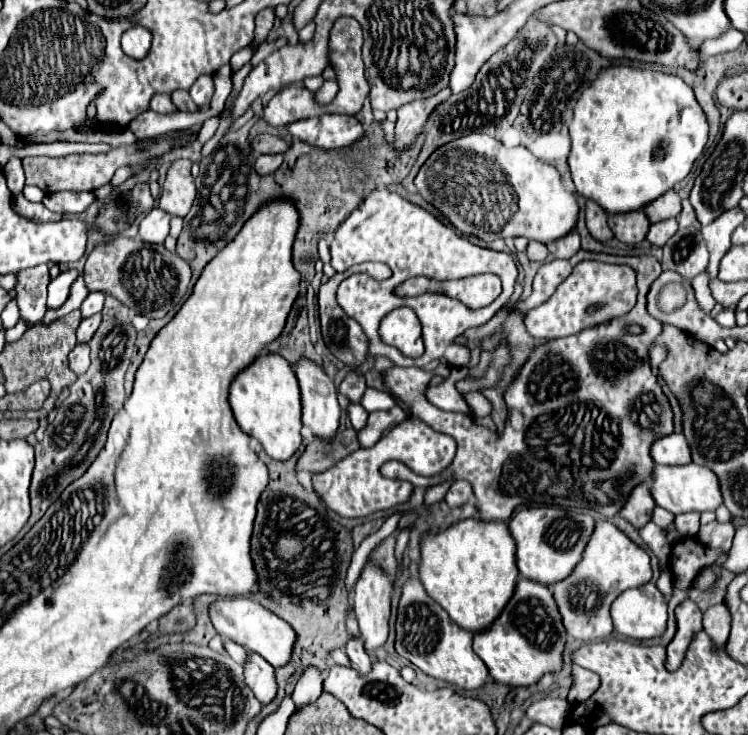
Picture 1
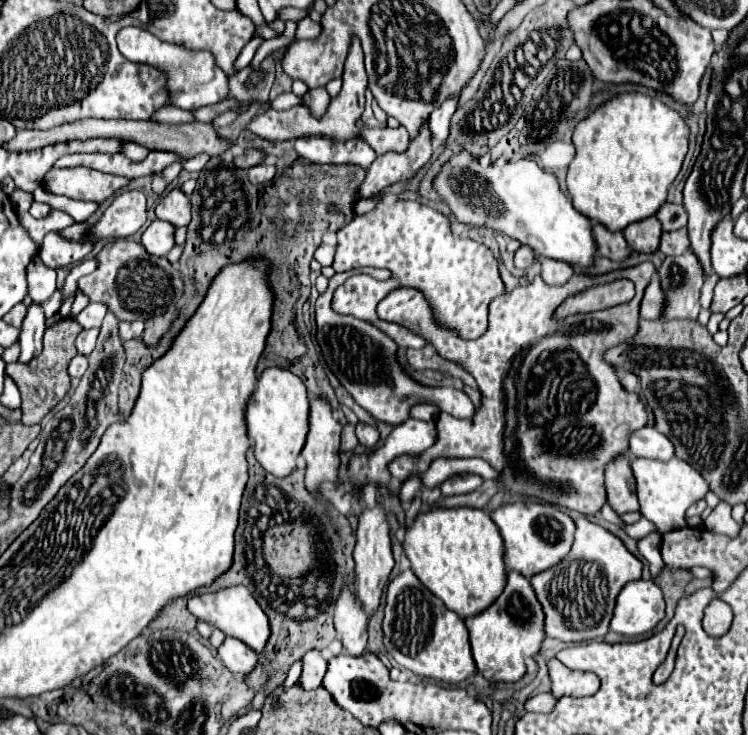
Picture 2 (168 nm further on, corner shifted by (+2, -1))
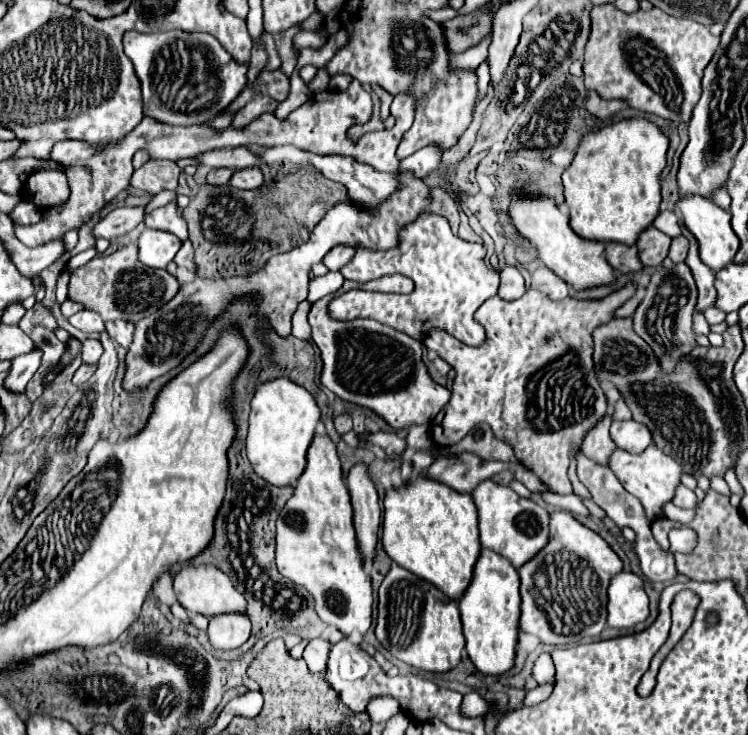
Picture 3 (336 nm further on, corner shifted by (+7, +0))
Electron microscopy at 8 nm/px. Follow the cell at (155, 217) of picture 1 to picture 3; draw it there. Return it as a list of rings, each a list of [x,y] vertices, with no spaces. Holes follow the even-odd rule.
[[[144,229],[144,233],[138,239],[140,263],[150,269],[164,269],[174,259],[180,245],[182,241],[176,239],[176,235],[172,233]]]

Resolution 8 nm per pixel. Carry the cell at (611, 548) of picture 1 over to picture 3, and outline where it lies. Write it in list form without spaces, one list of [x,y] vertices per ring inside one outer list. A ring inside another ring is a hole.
[[[552,511],[550,513],[550,539],[548,545],[534,555],[524,567],[518,569],[520,575],[520,631],[536,635],[542,643],[550,645],[566,645],[580,641],[584,637],[600,635],[606,627],[606,603],[608,603],[608,583],[610,579],[622,571],[620,557],[610,549],[610,545],[592,529],[578,523],[568,511]]]

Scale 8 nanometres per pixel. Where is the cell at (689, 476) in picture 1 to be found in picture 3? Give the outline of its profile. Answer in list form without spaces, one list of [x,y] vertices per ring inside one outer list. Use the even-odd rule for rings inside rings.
[[[654,445],[646,447],[642,453],[636,453],[636,455],[616,449],[608,459],[608,467],[616,473],[624,489],[644,505],[650,521],[662,517],[662,505],[674,497],[674,489],[680,483],[680,475],[682,475],[682,467],[670,455],[666,455]]]

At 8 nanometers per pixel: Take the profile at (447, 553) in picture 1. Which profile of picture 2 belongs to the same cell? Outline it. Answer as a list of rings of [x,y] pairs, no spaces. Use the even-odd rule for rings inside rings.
[[[437,508],[421,512],[407,528],[403,550],[421,584],[461,618],[487,610],[507,584],[501,532],[491,516],[477,508]]]

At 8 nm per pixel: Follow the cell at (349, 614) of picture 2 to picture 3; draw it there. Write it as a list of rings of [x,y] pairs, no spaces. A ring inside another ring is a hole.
[[[316,435],[310,449],[308,449],[308,465],[306,465],[306,471],[302,473],[302,477],[298,479],[296,487],[294,487],[294,495],[288,499],[288,503],[284,505],[284,509],[278,513],[278,519],[276,519],[276,567],[278,571],[290,579],[292,583],[304,587],[312,597],[314,597],[314,609],[318,613],[318,617],[328,623],[328,625],[334,625],[336,629],[340,629],[346,637],[358,637],[358,635],[364,635],[372,623],[372,577],[364,571],[364,559],[362,559],[362,553],[358,549],[358,539],[356,539],[356,531],[354,531],[354,523],[352,523],[352,505],[350,505],[350,495],[348,495],[348,487],[342,479],[342,469],[340,469],[340,459],[336,455],[336,445],[328,439],[328,435]]]

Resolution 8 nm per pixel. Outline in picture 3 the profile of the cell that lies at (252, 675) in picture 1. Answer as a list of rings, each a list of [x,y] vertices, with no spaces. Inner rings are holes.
[[[214,615],[208,623],[208,637],[216,649],[236,649],[250,637],[248,615]]]

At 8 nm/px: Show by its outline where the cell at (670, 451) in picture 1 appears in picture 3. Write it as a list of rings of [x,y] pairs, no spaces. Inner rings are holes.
[[[612,421],[610,435],[618,449],[624,449],[628,453],[640,453],[644,447],[652,443],[652,435],[646,425],[636,421]]]

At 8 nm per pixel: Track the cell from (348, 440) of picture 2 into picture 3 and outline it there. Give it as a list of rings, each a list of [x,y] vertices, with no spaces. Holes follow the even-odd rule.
[[[340,413],[340,415],[336,415],[336,417],[334,417],[334,425],[336,425],[336,431],[338,431],[340,435],[352,431],[352,417],[350,417],[350,413]]]

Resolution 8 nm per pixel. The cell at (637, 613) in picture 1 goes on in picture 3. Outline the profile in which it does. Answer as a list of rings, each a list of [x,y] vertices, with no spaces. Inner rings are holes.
[[[620,571],[608,585],[608,625],[626,629],[648,617],[648,595],[638,575]]]

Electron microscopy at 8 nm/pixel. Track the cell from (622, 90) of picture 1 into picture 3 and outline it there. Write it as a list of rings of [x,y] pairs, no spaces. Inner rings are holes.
[[[646,119],[618,121],[612,127],[604,127],[596,133],[584,135],[572,165],[562,173],[566,207],[570,213],[570,227],[584,239],[602,243],[634,245],[638,235],[652,225],[660,207],[660,173],[666,167],[668,139],[666,135]]]

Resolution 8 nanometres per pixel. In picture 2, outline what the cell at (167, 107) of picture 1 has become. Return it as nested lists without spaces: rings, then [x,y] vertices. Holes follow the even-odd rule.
[[[85,118],[75,120],[67,124],[59,124],[57,128],[51,128],[47,132],[41,130],[19,130],[13,140],[5,144],[7,150],[37,150],[55,142],[67,142],[67,140],[87,140],[87,138],[119,138],[119,140],[131,140],[137,142],[149,150],[169,150],[183,158],[191,158],[199,152],[207,152],[209,156],[221,154],[229,144],[217,136],[217,132],[205,124],[153,124],[153,120],[103,120],[103,118]]]

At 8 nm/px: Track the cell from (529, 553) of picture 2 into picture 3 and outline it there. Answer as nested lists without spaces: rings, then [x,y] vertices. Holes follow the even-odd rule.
[[[492,479],[482,481],[474,491],[472,499],[478,507],[478,531],[480,545],[506,557],[516,569],[532,559],[548,543],[548,519],[550,513],[530,499],[520,497],[508,485],[498,485]]]

